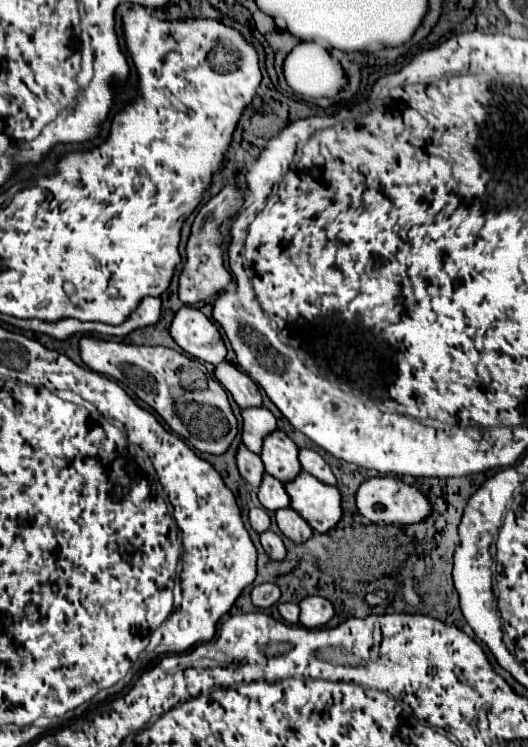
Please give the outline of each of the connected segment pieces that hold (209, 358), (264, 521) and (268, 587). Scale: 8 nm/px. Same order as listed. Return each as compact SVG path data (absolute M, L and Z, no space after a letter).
M183 306L175 314L169 332L173 340L197 360L213 366L227 360L227 348L217 326L199 308Z
M261 508L249 510L249 522L251 522L251 526L257 534L263 534L263 532L267 532L267 528L271 528L271 520L269 520L267 512L261 510Z
M267 582L267 584L261 584L261 586L255 586L251 590L251 600L257 608L269 608L273 604L277 604L281 598L281 590L277 584L273 582Z

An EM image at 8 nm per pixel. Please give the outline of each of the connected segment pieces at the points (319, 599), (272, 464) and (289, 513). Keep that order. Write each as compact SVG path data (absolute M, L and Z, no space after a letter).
M309 596L299 606L301 606L301 618L299 618L299 622L305 628L321 628L335 614L333 604L327 598L323 598L323 596Z
M281 430L271 432L263 442L261 460L265 464L265 472L275 476L283 484L299 476L301 464L297 456L299 456L297 444Z
M285 508L285 510L275 512L275 518L277 518L279 530L289 540L293 540L297 544L307 542L313 536L311 526L307 526L307 522L303 522L303 518L299 518L299 514L295 514L295 510L291 510L291 508Z

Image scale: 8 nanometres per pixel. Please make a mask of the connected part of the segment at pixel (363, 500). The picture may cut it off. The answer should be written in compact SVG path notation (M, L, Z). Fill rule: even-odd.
M377 476L363 482L357 490L357 508L365 518L377 524L415 524L431 514L429 500L415 486L407 486L391 476Z

